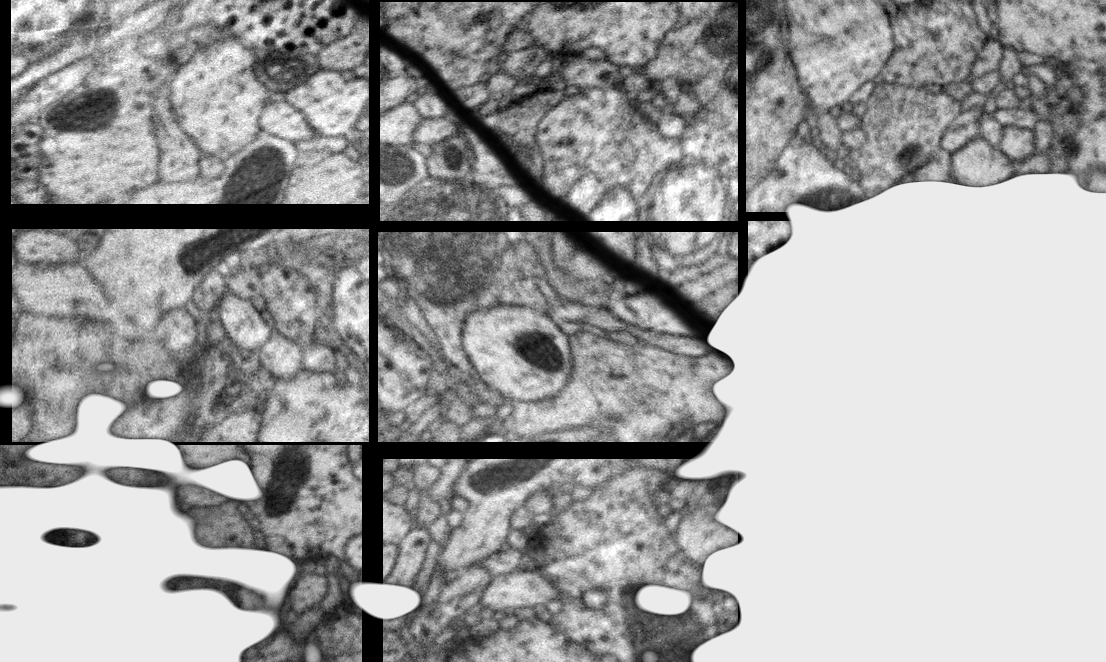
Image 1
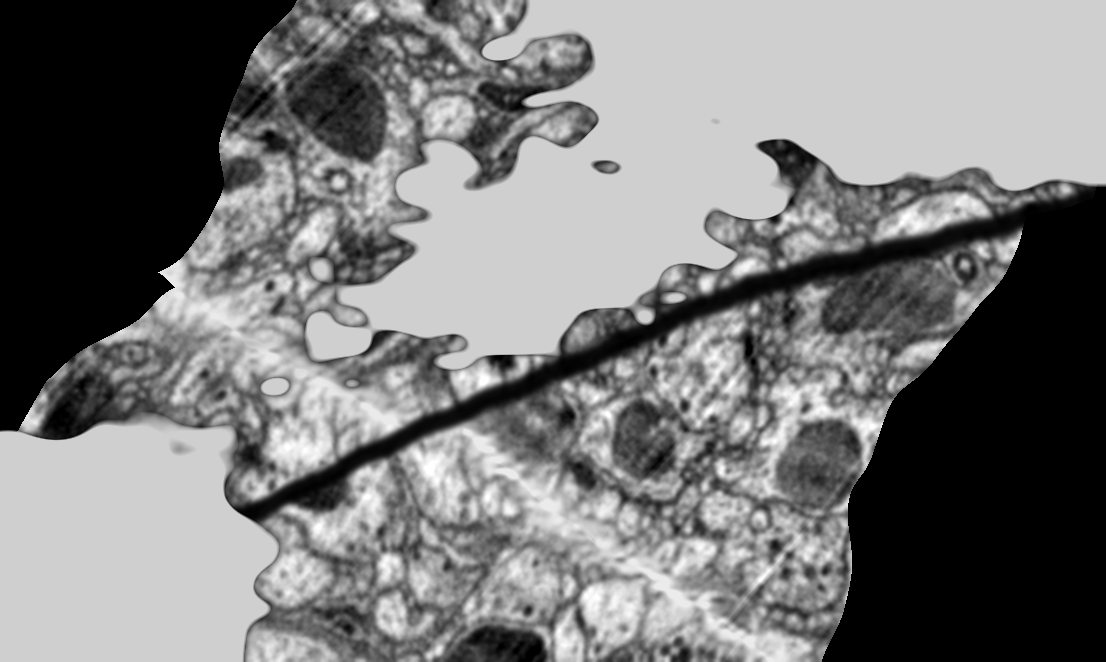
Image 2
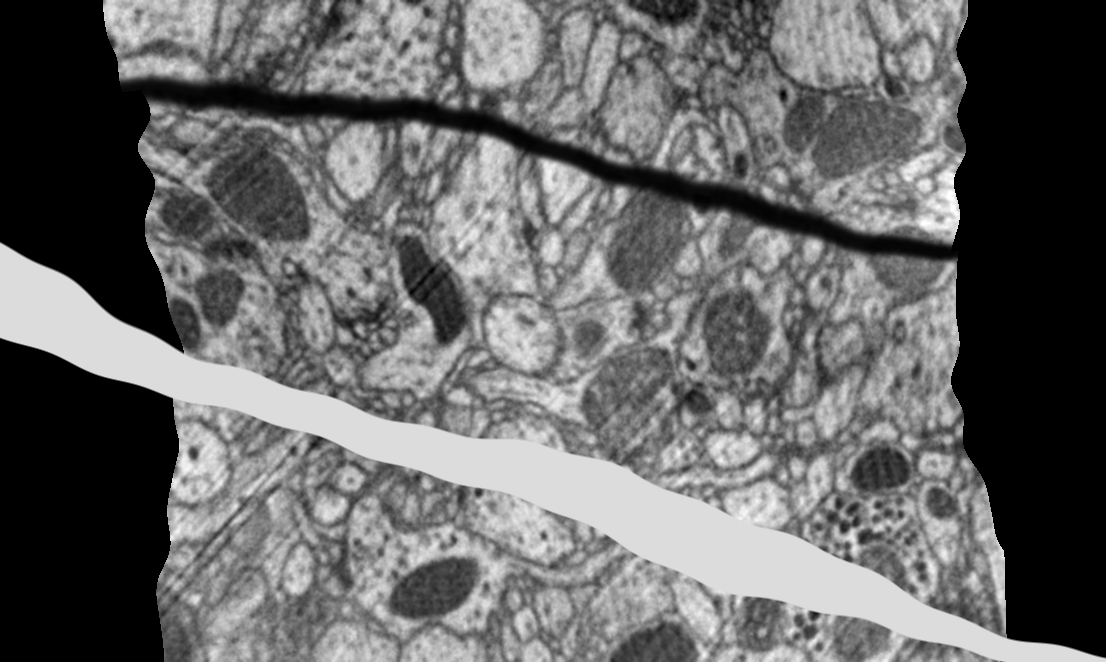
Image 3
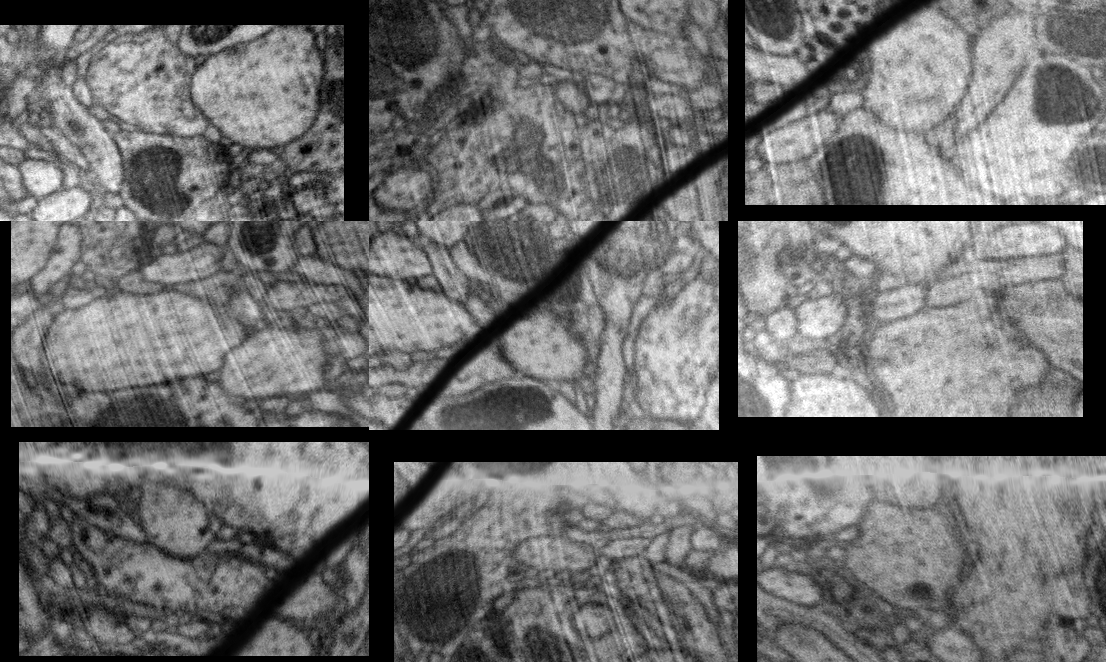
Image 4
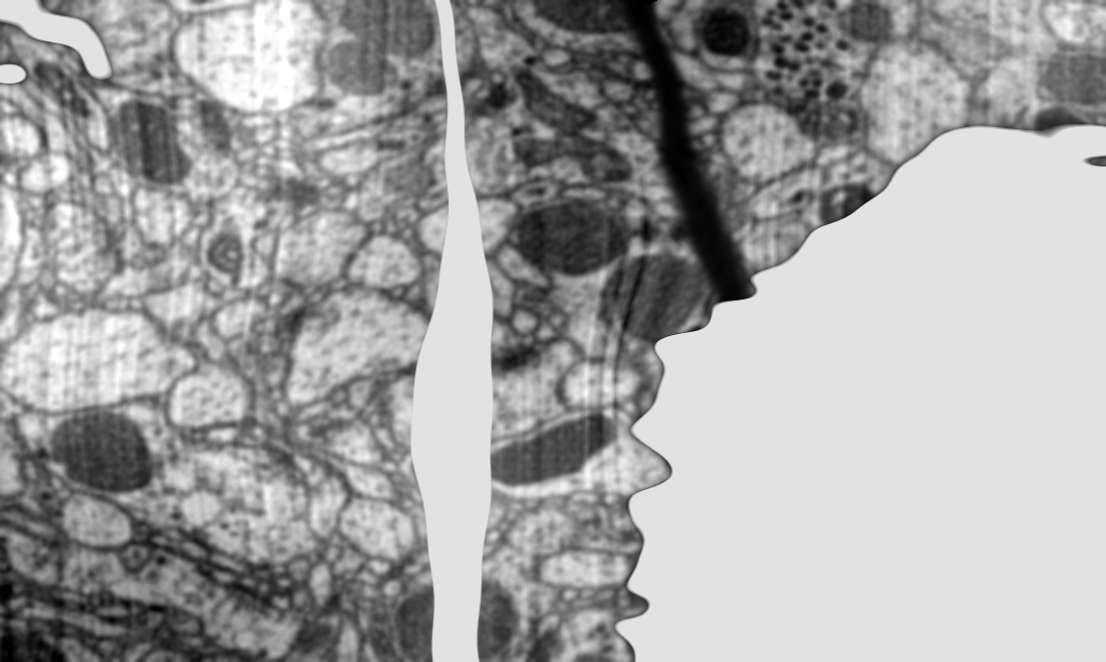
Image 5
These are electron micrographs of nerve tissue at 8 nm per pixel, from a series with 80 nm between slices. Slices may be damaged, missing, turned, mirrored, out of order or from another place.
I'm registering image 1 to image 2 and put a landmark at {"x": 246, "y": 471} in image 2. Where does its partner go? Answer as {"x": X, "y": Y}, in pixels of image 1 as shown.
{"x": 297, "y": 553}

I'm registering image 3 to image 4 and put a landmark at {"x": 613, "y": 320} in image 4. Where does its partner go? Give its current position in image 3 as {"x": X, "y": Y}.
{"x": 557, "y": 392}

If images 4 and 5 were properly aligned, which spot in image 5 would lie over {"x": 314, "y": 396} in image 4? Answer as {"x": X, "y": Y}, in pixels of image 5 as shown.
{"x": 250, "y": 426}

